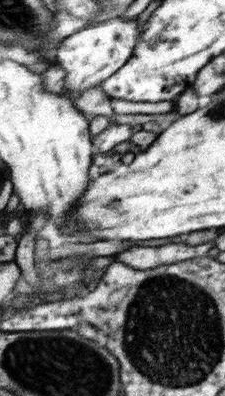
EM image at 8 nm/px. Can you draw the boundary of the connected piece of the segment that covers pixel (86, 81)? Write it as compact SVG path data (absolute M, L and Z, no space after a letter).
M124 17L108 19L88 25L62 41L57 52L57 63L66 71L64 91L81 94L82 91L102 86L106 79L113 77L116 71L128 63L144 31L138 28L136 21L126 21Z

